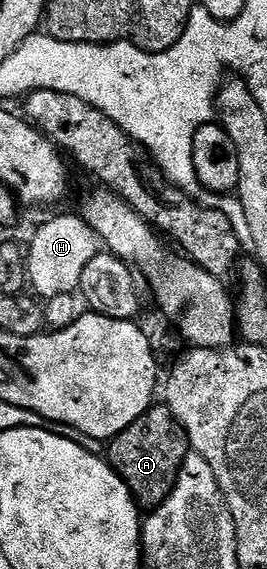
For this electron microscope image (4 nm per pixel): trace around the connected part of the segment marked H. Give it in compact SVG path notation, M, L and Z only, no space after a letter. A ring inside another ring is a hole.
M81 216L54 217L34 233L26 254L28 285L39 298L75 292L81 286L82 272L100 251L100 238ZM35 289L35 290L34 290Z

